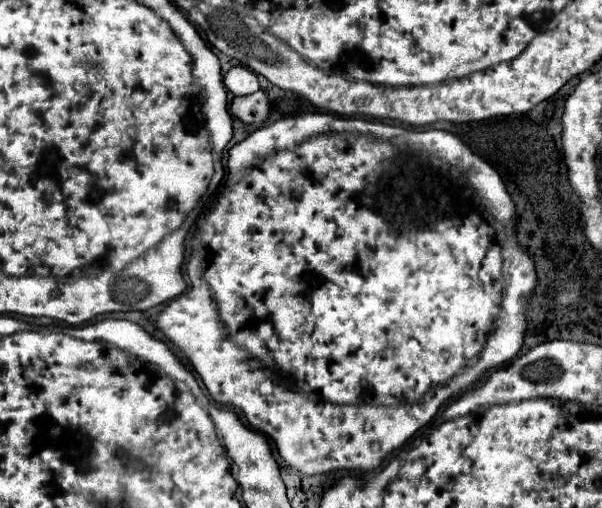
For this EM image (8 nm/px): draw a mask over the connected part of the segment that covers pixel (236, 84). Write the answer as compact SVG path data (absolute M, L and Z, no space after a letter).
M236 65L232 67L226 75L224 75L224 85L228 87L228 91L232 91L234 95L250 95L256 93L258 87L258 77L256 73L252 73L250 69L246 69L244 65Z

